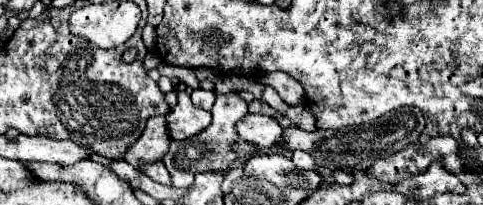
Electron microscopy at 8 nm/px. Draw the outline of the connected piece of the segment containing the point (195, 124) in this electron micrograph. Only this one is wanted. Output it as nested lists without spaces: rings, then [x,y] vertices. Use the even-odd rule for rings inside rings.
[[[179,91],[177,105],[167,113],[167,131],[173,141],[183,141],[201,133],[211,123],[211,113],[195,107],[187,91]]]

